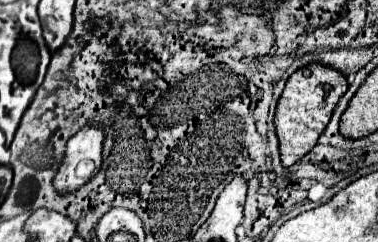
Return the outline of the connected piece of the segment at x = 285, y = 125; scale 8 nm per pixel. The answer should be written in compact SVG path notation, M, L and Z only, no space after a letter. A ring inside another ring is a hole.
M311 62L289 76L275 112L279 152L285 168L301 160L317 144L317 138L331 120L335 104L345 92L347 92L347 78L337 68L325 66L321 62Z

